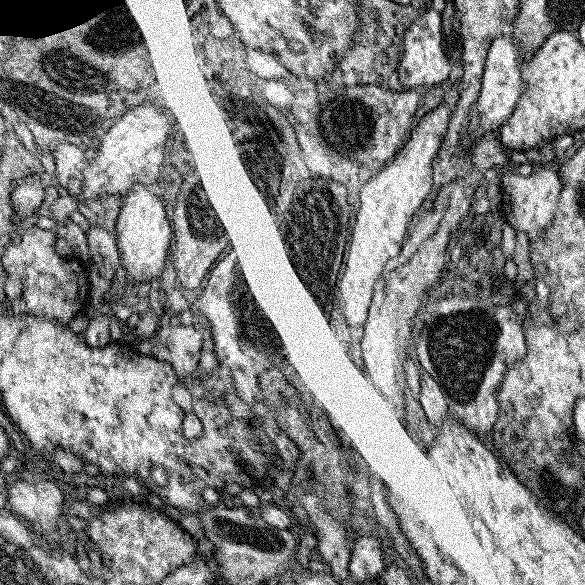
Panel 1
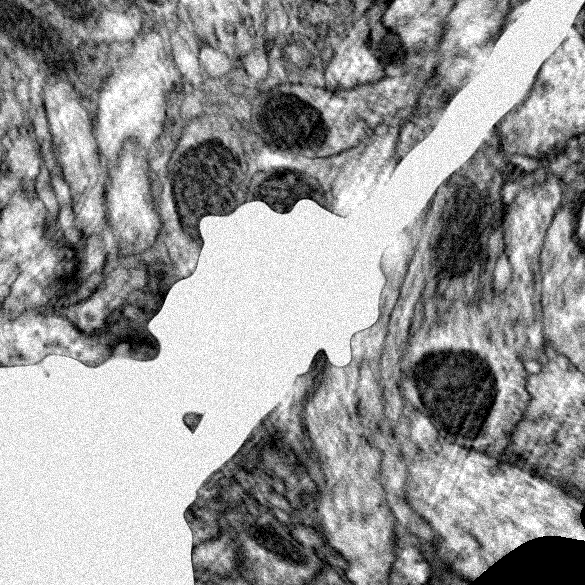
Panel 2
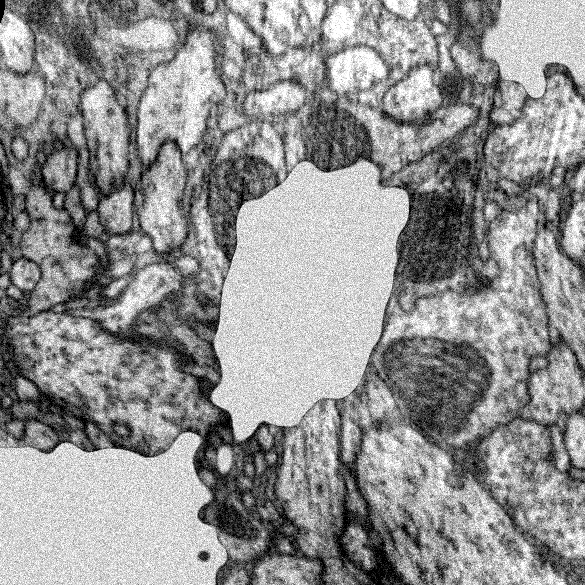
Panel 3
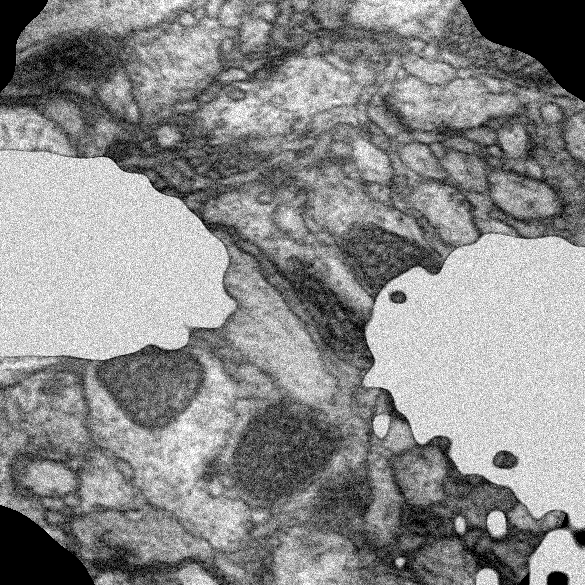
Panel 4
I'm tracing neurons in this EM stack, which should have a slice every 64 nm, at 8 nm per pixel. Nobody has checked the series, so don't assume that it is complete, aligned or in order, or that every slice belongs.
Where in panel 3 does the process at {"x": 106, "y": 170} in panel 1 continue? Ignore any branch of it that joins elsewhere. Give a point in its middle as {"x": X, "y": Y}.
{"x": 176, "y": 104}

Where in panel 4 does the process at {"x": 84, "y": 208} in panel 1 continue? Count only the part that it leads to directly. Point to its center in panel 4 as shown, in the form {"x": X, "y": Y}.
{"x": 521, "y": 198}

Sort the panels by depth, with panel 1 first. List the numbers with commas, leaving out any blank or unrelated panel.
1, 2, 3, 4

